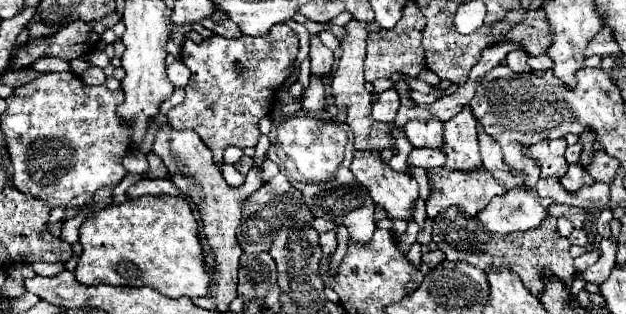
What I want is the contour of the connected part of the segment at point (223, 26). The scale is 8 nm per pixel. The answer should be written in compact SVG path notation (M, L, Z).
M210 16L208 18L204 18L204 20L200 20L200 24L206 28L206 30L210 30L212 34L222 34L222 36L228 36L228 38L234 38L234 36L242 36L242 32L240 32L240 28L232 22L232 20L220 20L220 22L214 22Z

